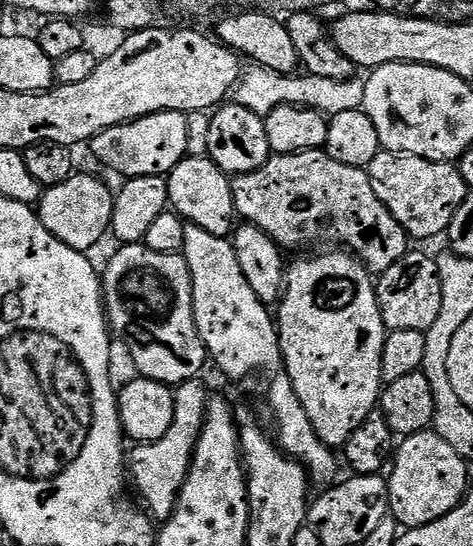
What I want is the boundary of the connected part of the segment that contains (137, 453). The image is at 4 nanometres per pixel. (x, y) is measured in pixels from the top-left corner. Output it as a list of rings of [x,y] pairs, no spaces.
[[[194,377],[175,387],[174,424],[170,424],[170,432],[166,432],[162,440],[133,445],[126,454],[127,477],[131,485],[132,482],[136,485],[141,498],[139,501],[146,507],[147,513],[160,524],[167,522],[174,512],[182,484],[186,484],[186,476],[190,472],[198,436],[202,436],[210,391],[200,381],[199,377]]]

